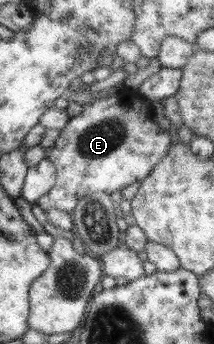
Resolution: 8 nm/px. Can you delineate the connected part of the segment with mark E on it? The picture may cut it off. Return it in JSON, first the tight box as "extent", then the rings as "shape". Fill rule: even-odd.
{"extent":[36,87,171,214],"shape":[[[123,87],[118,93],[92,100],[91,103],[82,103],[81,106],[83,110],[77,117],[71,117],[69,122],[60,125],[58,137],[47,150],[47,158],[53,164],[56,179],[48,193],[37,199],[36,205],[43,211],[57,208],[71,214],[77,202],[91,193],[109,195],[140,182],[149,176],[153,165],[167,153],[171,144],[168,131],[164,131],[150,119],[150,102],[139,96],[135,90]]]}

